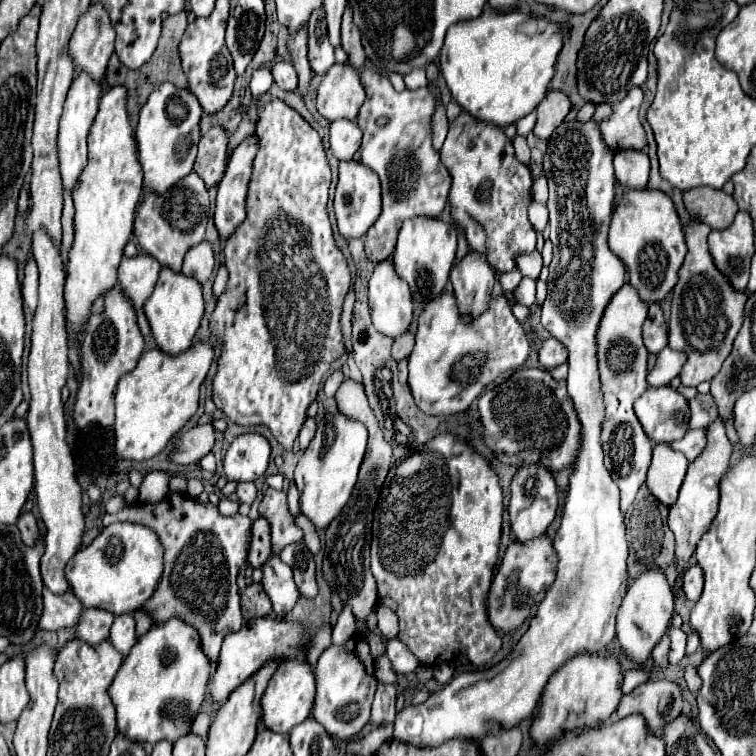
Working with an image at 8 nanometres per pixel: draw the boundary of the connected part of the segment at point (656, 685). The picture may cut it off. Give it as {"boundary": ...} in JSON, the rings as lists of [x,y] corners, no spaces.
{"boundary":[[[648,679],[640,683],[632,693],[622,697],[616,709],[616,717],[624,719],[632,713],[640,713],[646,721],[646,727],[654,735],[660,735],[658,731],[662,731],[666,723],[678,717],[682,707],[682,691],[676,683],[664,679]]]}

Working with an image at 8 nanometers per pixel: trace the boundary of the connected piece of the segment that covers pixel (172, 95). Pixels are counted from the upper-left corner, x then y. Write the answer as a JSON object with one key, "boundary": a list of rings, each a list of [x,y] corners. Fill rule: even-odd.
{"boundary":[[[164,83],[150,93],[146,105],[140,109],[140,121],[134,135],[144,171],[144,187],[148,191],[164,193],[192,171],[200,141],[200,117],[202,107],[188,89],[176,89],[174,85]]]}

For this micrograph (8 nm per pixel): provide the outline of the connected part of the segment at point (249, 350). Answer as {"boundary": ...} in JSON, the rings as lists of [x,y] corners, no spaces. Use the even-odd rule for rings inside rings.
{"boundary":[[[272,99],[268,105],[264,105],[260,109],[254,135],[258,137],[258,153],[254,157],[254,165],[252,165],[254,171],[252,171],[252,179],[248,185],[246,219],[242,221],[242,225],[236,229],[236,233],[224,245],[224,267],[228,269],[230,279],[228,279],[228,287],[226,287],[224,295],[218,299],[216,309],[210,317],[210,333],[222,343],[222,353],[218,357],[218,369],[216,369],[216,377],[212,383],[212,399],[214,399],[216,407],[226,415],[226,419],[230,419],[232,423],[236,423],[236,425],[266,425],[284,449],[292,449],[302,425],[308,419],[308,407],[316,401],[324,373],[330,369],[332,361],[338,359],[346,351],[344,343],[342,343],[340,313],[342,313],[344,297],[350,289],[350,269],[348,269],[348,263],[346,263],[342,251],[334,243],[332,227],[328,221],[326,203],[328,203],[328,187],[330,187],[330,165],[326,159],[320,135],[310,127],[308,121],[304,121],[292,107],[288,107],[280,99]],[[274,219],[282,219],[282,223],[278,227],[272,227]]]}

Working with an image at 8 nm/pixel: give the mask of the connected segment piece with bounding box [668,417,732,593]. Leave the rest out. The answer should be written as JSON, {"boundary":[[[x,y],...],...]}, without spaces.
{"boundary":[[[718,417],[716,421],[712,421],[706,427],[706,447],[704,451],[688,465],[688,473],[686,479],[682,483],[680,489],[680,497],[678,501],[670,507],[670,515],[668,515],[668,527],[674,531],[676,535],[676,557],[678,557],[678,587],[676,593],[680,593],[680,583],[682,583],[682,573],[690,563],[690,557],[694,555],[696,543],[700,541],[702,533],[706,533],[706,529],[710,529],[716,511],[718,511],[718,485],[720,479],[724,477],[726,469],[730,467],[730,455],[732,455],[732,443],[726,437],[726,427],[722,423],[722,419]]]}

